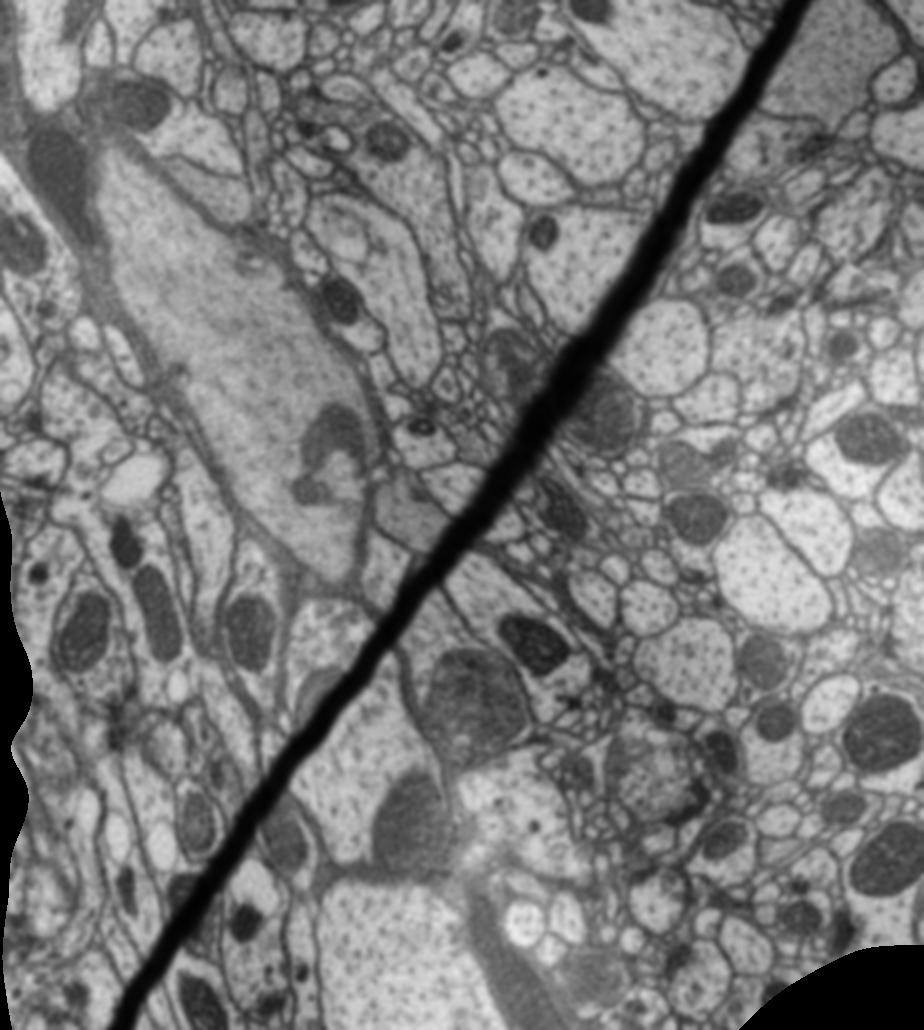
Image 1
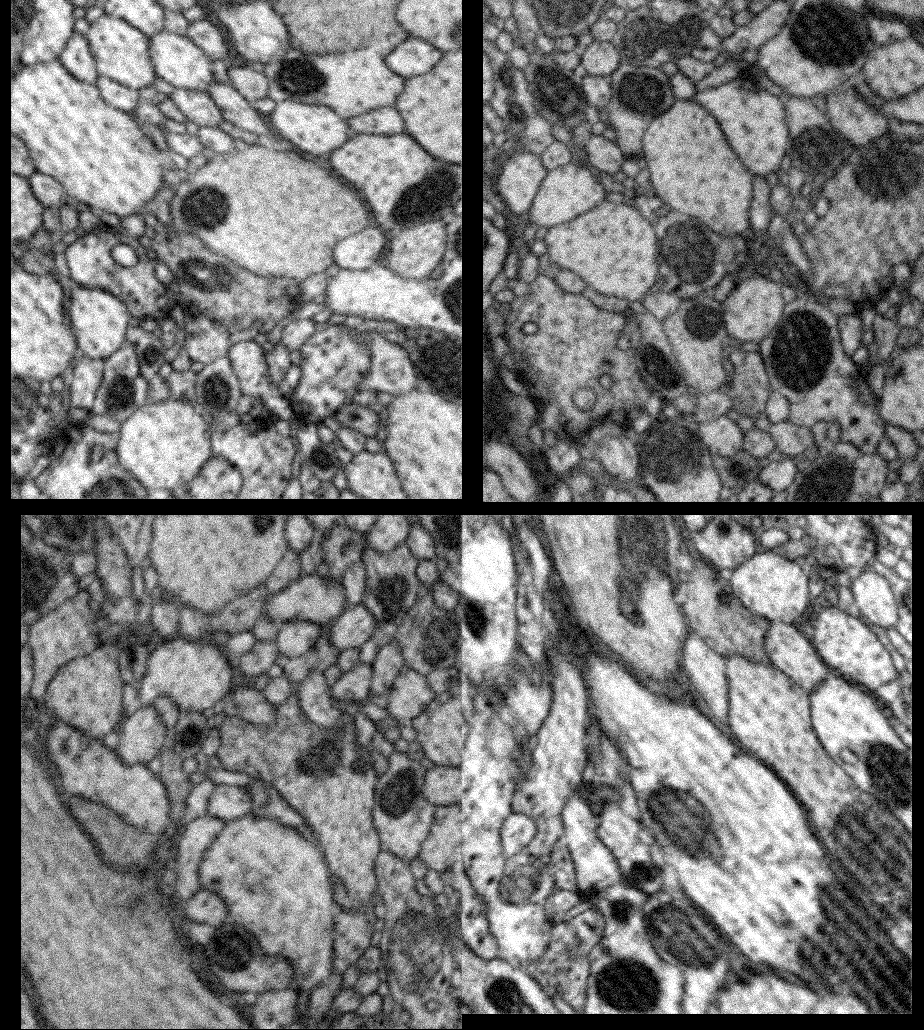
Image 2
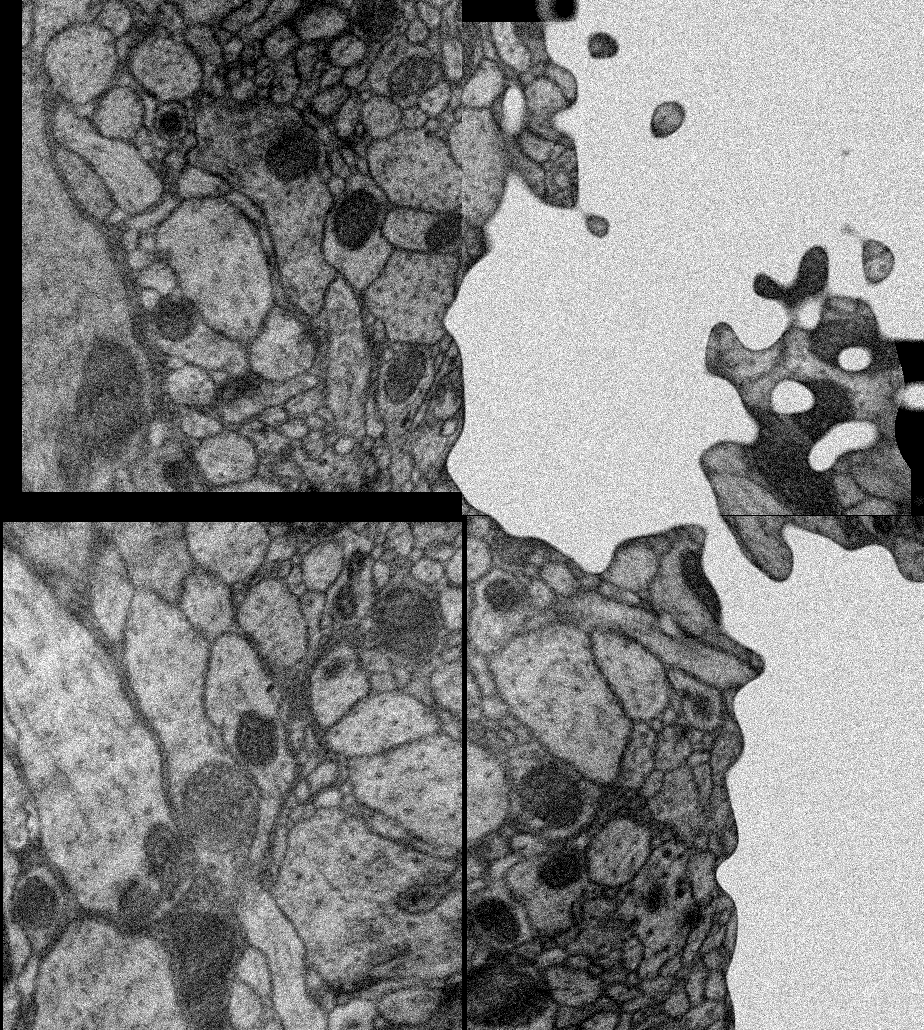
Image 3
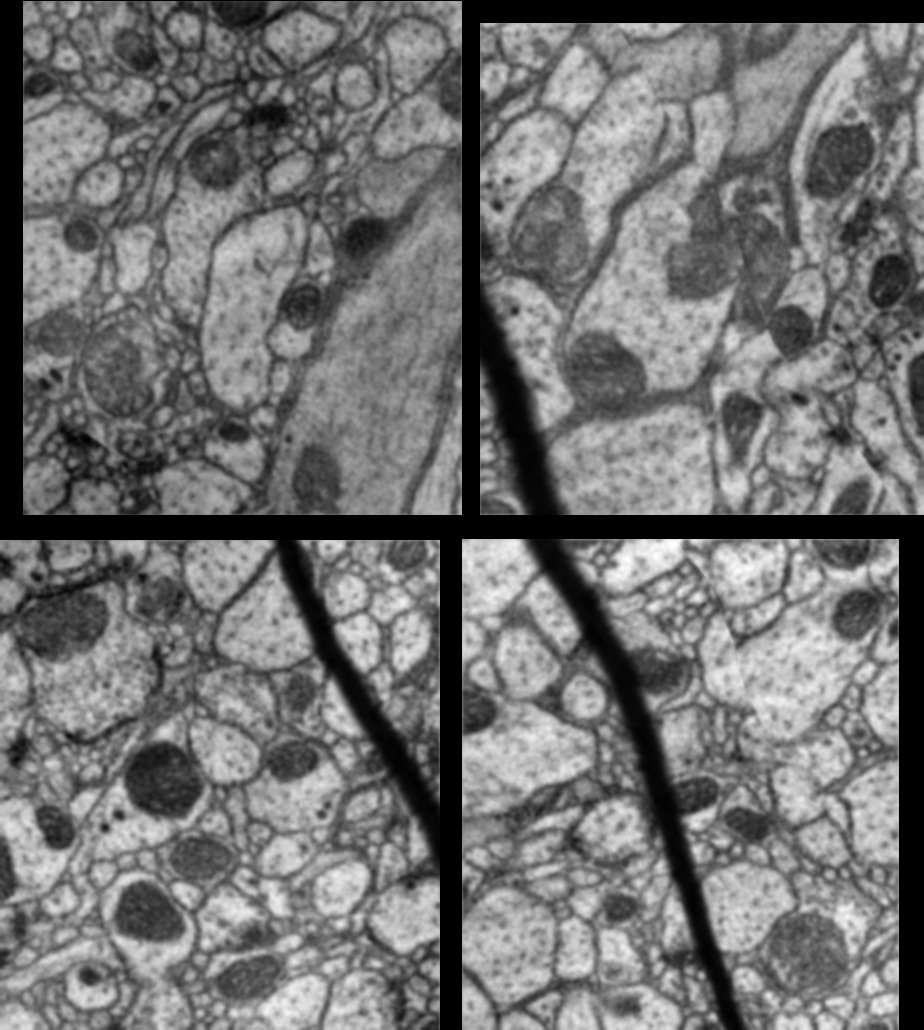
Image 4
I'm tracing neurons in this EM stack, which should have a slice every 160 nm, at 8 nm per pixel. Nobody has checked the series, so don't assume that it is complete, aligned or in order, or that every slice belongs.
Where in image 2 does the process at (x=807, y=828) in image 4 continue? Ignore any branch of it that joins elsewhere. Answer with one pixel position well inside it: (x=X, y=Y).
(x=89, y=376)

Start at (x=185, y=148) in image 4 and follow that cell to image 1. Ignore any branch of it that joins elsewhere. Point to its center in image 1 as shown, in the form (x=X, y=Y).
(x=345, y=88)

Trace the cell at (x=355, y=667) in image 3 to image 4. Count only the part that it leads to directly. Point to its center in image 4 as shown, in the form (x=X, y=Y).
(x=412, y=637)

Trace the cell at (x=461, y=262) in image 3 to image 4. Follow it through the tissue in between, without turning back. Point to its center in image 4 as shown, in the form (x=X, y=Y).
(x=798, y=788)

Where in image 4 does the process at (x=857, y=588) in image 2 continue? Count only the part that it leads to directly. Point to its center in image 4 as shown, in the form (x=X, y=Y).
(x=42, y=484)

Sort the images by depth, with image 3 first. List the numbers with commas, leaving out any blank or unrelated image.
3, 2, 1, 4

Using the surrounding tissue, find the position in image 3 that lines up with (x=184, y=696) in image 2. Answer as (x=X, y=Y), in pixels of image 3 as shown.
(x=171, y=86)

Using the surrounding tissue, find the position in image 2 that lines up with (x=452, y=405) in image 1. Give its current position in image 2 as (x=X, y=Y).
(x=353, y=1011)

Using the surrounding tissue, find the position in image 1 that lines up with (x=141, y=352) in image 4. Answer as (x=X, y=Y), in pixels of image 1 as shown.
(x=506, y=375)

